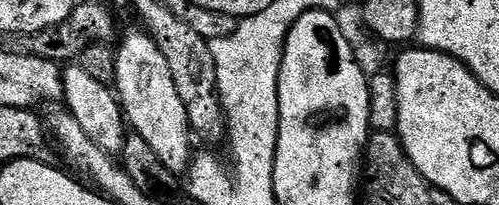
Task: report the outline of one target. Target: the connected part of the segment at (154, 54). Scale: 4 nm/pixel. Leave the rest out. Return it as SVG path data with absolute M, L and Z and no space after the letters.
M137 31L131 36L123 35L117 45L118 61L114 64L114 76L118 79L116 95L129 127L137 136L144 138L152 150L156 150L160 162L164 162L168 170L182 174L192 163L190 119L184 102L180 102L176 82L172 82L172 70L168 70L168 62L164 54L160 54L160 46L156 46L156 42L145 31Z

